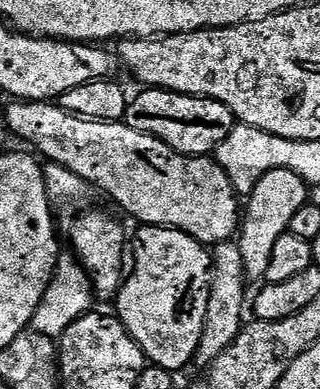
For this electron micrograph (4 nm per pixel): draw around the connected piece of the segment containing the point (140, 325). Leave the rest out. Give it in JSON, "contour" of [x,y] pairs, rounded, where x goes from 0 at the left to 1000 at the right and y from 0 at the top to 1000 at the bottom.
{"contour":[[[441,578],[431,591],[428,674],[419,681],[413,674],[409,699],[388,715],[378,746],[366,753],[359,805],[488,946],[556,954],[588,928],[600,931],[613,920],[622,871],[634,861],[653,776],[653,728],[666,720],[659,650],[606,609],[588,609],[556,589],[513,589],[503,578]]]}

